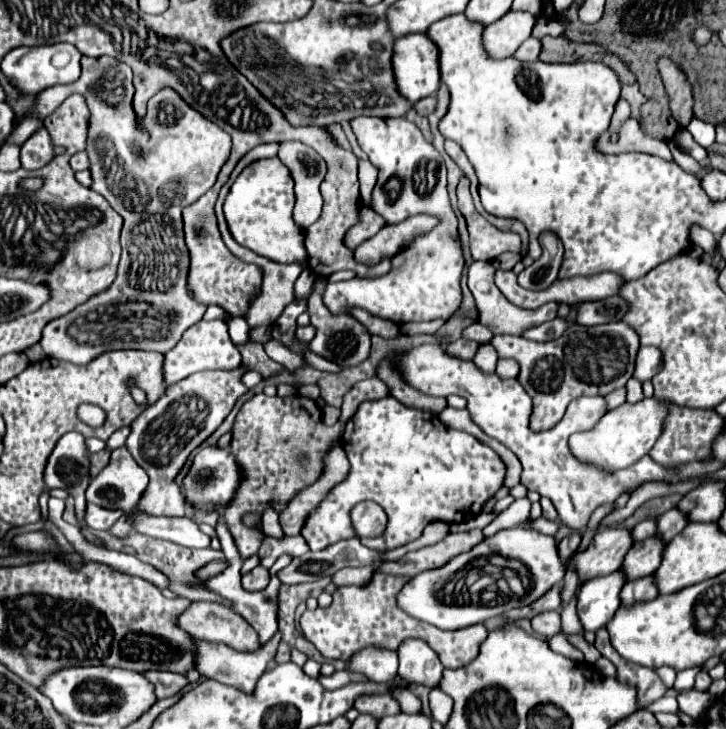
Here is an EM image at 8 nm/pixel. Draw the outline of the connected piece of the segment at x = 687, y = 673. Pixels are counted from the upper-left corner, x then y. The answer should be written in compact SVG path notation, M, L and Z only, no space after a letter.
M694 666L694 668L678 672L678 678L674 682L674 690L690 690L694 686L694 678L700 670L702 670L702 666Z

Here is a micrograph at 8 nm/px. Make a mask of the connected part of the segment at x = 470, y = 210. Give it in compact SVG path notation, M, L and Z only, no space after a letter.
M466 176L460 178L456 194L458 194L458 210L462 212L468 224L474 260L492 262L504 252L520 252L520 236L516 232L498 230L476 212L470 196L470 180Z

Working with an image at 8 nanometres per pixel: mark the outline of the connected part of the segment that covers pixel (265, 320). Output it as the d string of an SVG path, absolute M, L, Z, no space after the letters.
M223 207L221 209L215 209L218 227L220 234L222 234L222 240L224 240L224 244L230 248L230 252L236 256L236 258L240 258L240 260L244 260L244 262L252 262L252 264L258 264L260 268L262 268L262 272L264 272L264 280L262 280L262 290L260 290L260 298L254 302L254 306L248 310L248 314L246 314L246 320L248 320L248 324L252 326L252 328L256 328L256 326L270 326L272 322L274 322L274 318L278 318L280 314L282 314L282 310L286 308L286 304L290 304L290 302L294 302L294 282L296 282L296 278L300 276L300 272L302 272L302 268L296 264L276 264L276 262L270 262L268 258L260 258L258 254L254 254L252 250L248 250L248 248L244 248L244 246L240 246L238 242L234 242L232 240L232 236L230 236L230 232L228 232L228 226L226 226L226 219L223 213Z

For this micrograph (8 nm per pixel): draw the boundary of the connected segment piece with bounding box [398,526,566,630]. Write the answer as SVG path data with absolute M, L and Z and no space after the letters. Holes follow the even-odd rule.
M518 526L482 540L470 552L454 556L440 568L416 574L398 594L398 606L410 616L442 630L458 630L500 616L512 608L532 604L554 584L558 584L564 578L564 572L566 564L558 556L556 540ZM480 580L488 580L486 588L480 592L470 592L468 586Z

